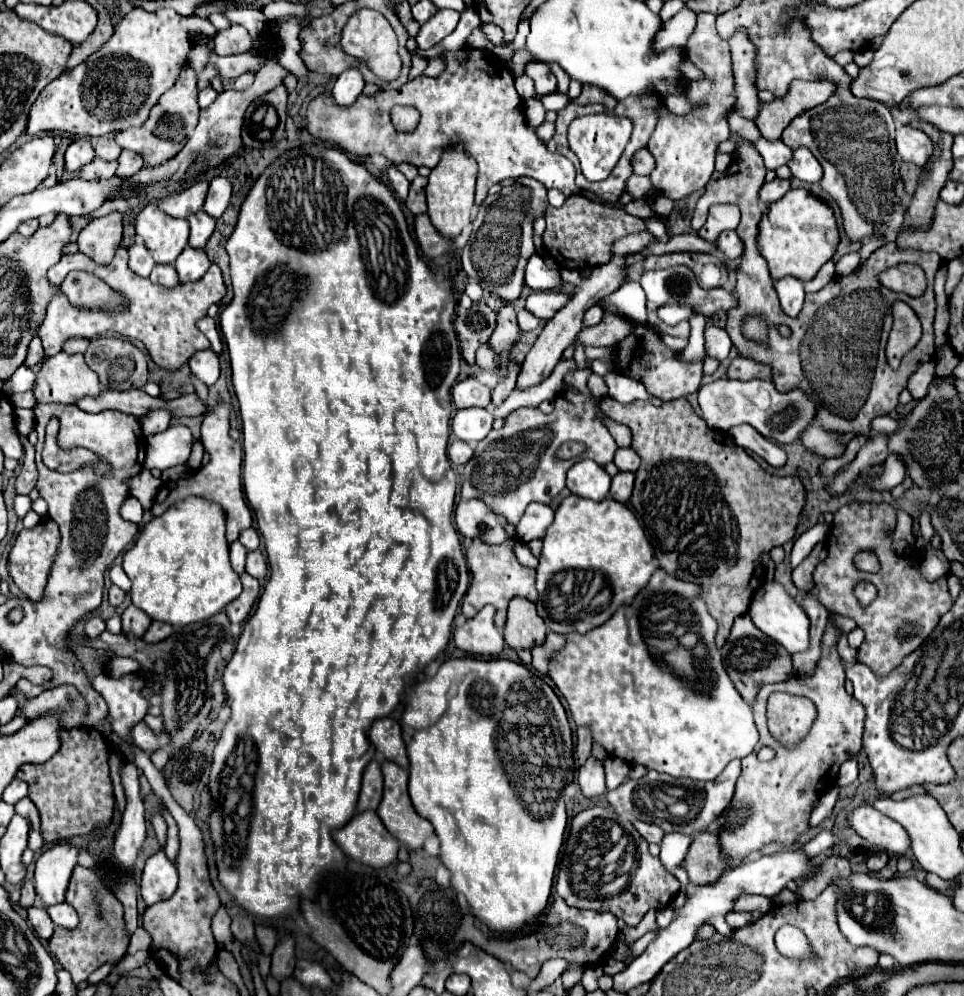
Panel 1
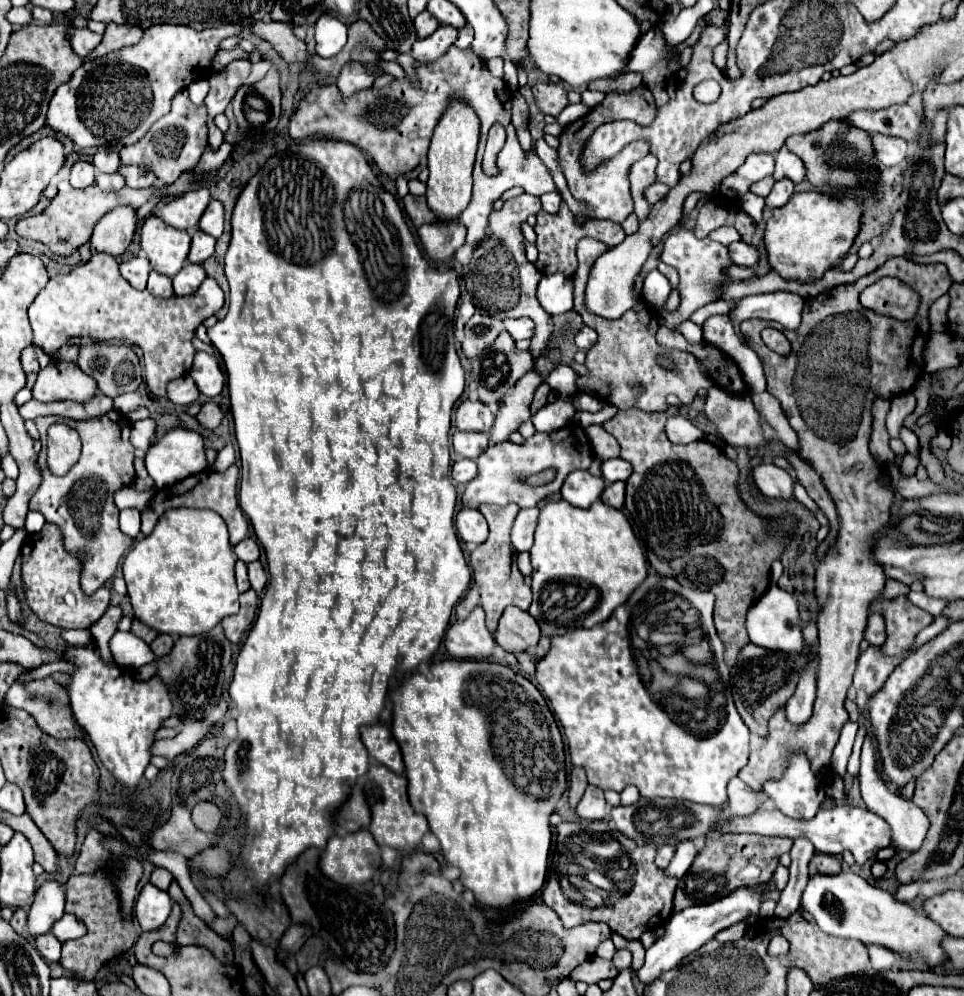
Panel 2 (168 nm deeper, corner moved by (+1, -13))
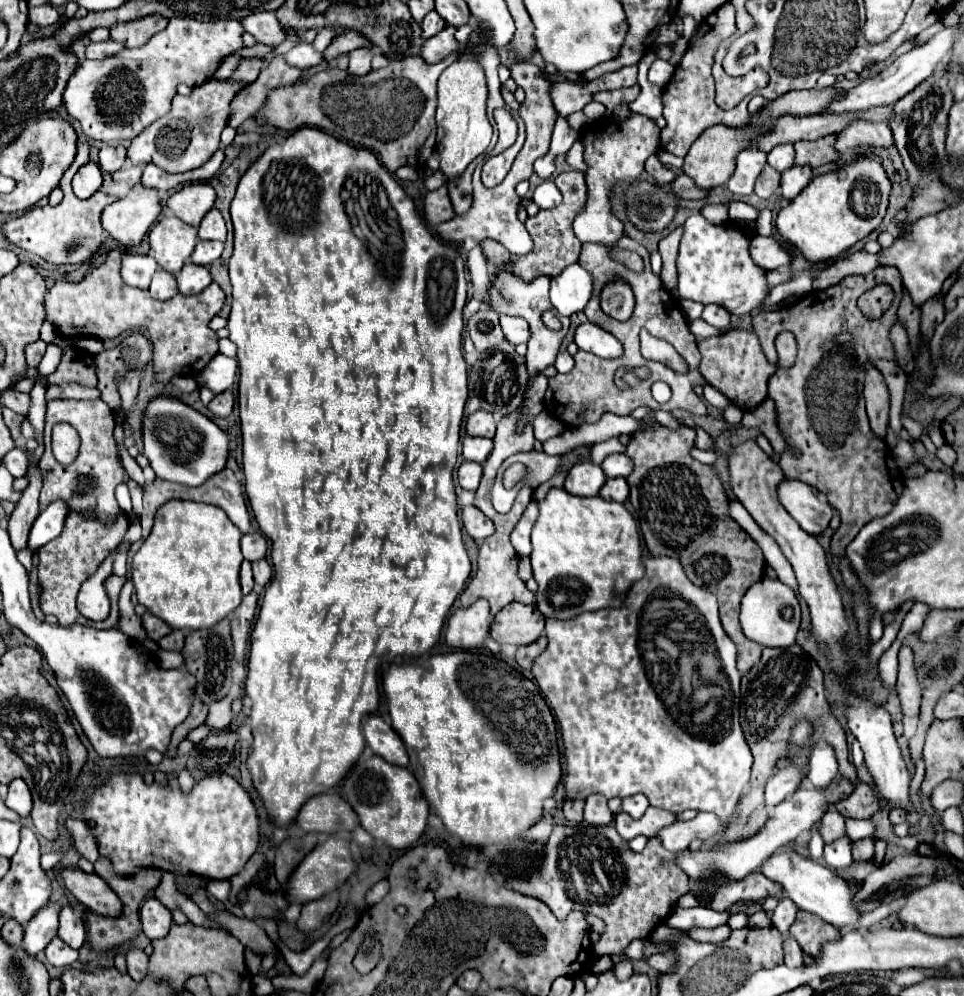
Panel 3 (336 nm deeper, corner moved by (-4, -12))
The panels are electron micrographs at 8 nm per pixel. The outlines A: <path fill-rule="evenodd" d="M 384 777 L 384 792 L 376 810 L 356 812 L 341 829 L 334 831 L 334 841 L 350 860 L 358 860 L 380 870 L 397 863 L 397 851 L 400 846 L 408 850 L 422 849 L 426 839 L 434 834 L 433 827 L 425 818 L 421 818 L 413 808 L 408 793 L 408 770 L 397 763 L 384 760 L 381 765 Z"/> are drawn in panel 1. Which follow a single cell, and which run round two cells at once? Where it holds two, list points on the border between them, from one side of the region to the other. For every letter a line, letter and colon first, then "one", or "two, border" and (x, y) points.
A: two, border (376, 810), (376, 814), (384, 827), (401, 844)

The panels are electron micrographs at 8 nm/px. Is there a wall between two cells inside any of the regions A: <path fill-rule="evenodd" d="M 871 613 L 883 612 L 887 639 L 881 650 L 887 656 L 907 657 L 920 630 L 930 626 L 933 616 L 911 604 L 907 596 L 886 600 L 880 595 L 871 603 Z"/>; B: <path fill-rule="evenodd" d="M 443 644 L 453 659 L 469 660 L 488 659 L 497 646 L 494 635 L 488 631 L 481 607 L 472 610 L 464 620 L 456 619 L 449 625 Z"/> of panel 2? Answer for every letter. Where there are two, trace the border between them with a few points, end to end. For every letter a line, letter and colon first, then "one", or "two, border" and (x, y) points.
A: one
B: one

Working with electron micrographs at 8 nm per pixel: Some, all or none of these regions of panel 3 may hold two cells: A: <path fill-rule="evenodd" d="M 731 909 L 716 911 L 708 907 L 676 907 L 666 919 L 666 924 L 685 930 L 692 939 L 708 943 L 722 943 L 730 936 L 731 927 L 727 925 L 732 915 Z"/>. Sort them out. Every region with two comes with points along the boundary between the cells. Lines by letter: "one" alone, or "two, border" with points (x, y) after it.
A: two, border (726, 925), (722, 924), (713, 928), (696, 927), (686, 932)

